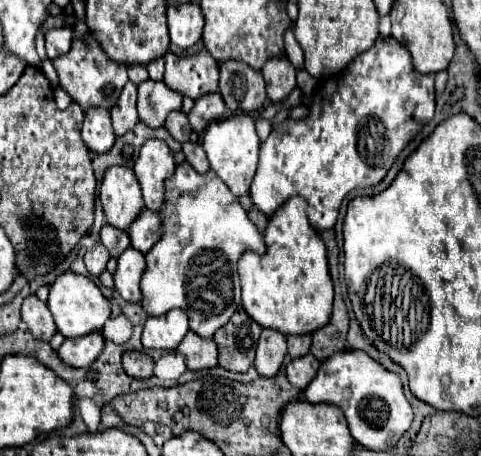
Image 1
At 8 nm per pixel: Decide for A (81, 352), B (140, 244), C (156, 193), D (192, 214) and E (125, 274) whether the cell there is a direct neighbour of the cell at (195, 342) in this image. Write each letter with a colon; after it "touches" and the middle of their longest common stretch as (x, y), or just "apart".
A: apart
B: apart
C: apart
D: touches (199, 335)
E: apart

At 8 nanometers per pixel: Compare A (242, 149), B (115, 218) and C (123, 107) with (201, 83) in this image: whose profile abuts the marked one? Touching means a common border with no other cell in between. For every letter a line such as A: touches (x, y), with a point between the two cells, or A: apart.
A: apart
B: apart
C: apart

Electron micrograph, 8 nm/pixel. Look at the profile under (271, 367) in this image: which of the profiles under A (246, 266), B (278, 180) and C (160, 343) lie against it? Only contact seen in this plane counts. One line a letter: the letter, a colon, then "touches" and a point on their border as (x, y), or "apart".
A: touches (276, 330)
B: apart
C: apart

